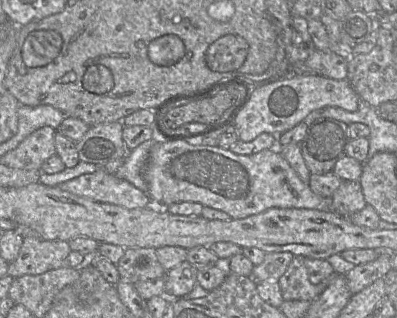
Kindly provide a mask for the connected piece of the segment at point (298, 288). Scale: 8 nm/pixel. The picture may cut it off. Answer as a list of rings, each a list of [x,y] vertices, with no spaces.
[[[294,256],[286,272],[278,279],[284,301],[311,301],[313,302],[326,288],[336,273],[331,274],[318,285],[308,279],[305,266],[305,257]]]

